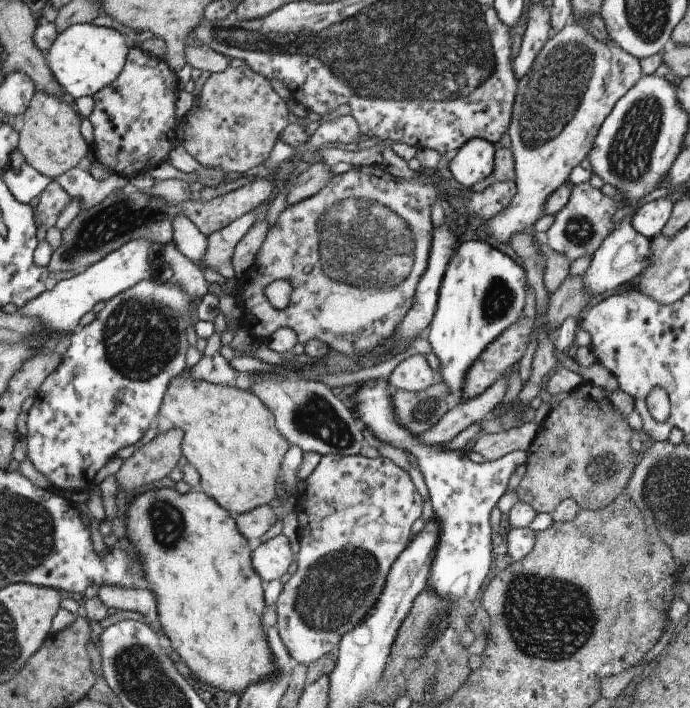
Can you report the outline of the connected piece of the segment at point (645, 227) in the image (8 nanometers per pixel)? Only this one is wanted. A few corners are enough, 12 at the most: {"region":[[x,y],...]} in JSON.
{"region":[[648,202],[632,214],[632,228],[655,239],[668,224],[673,202]]}

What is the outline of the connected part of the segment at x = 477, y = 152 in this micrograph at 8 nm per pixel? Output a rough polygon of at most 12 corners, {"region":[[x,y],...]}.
{"region":[[472,138],[443,166],[472,187],[494,172],[490,142]]}

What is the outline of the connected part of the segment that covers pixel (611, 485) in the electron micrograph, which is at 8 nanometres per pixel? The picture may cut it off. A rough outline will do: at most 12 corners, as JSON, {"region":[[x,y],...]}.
{"region":[[587,381],[548,414],[518,499],[596,510],[648,439]]}

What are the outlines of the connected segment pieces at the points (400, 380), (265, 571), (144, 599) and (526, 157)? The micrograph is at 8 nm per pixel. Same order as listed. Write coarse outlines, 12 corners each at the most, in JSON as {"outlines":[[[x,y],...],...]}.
{"outlines":[[[424,356],[398,364],[387,379],[390,389],[416,392],[438,375]],[[284,534],[256,544],[254,570],[264,584],[282,578],[293,558]],[[102,584],[98,598],[121,611],[142,612],[144,622],[158,625],[156,594]],[[568,22],[517,80],[516,196],[500,243],[546,214],[640,59]]]}

